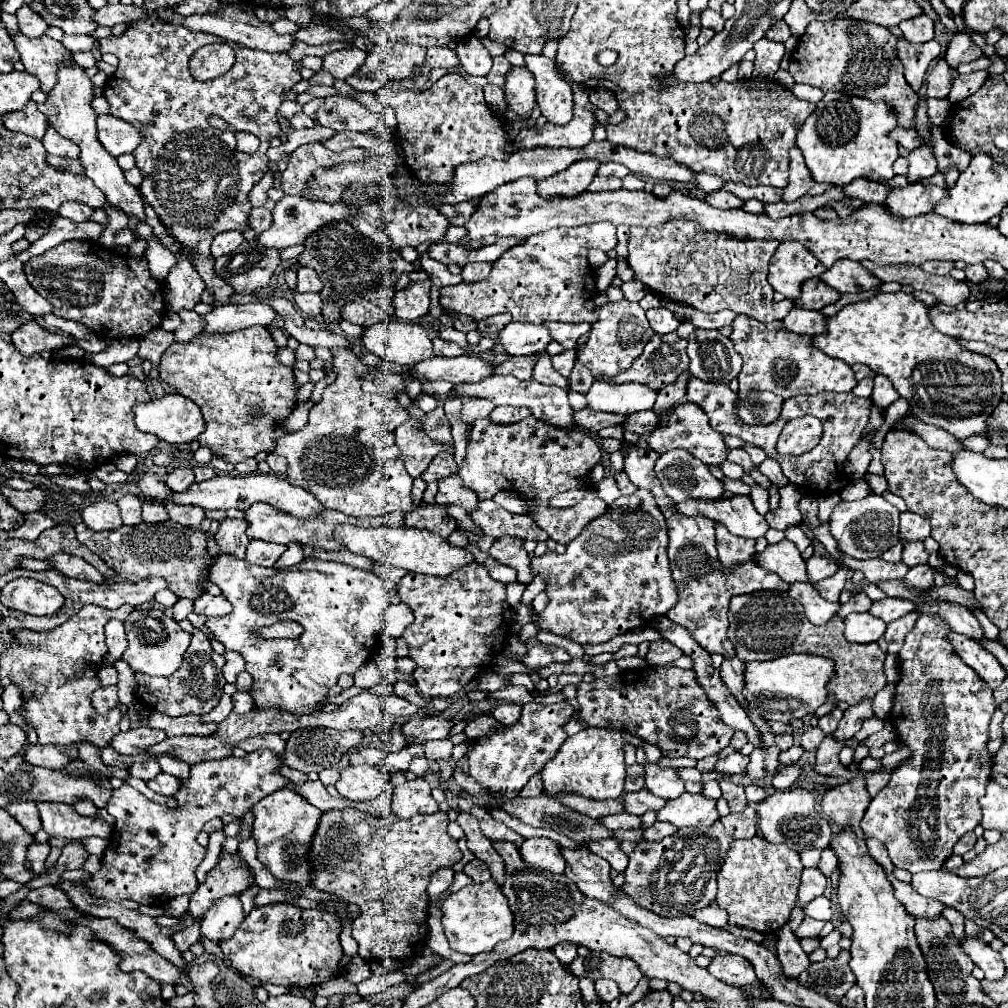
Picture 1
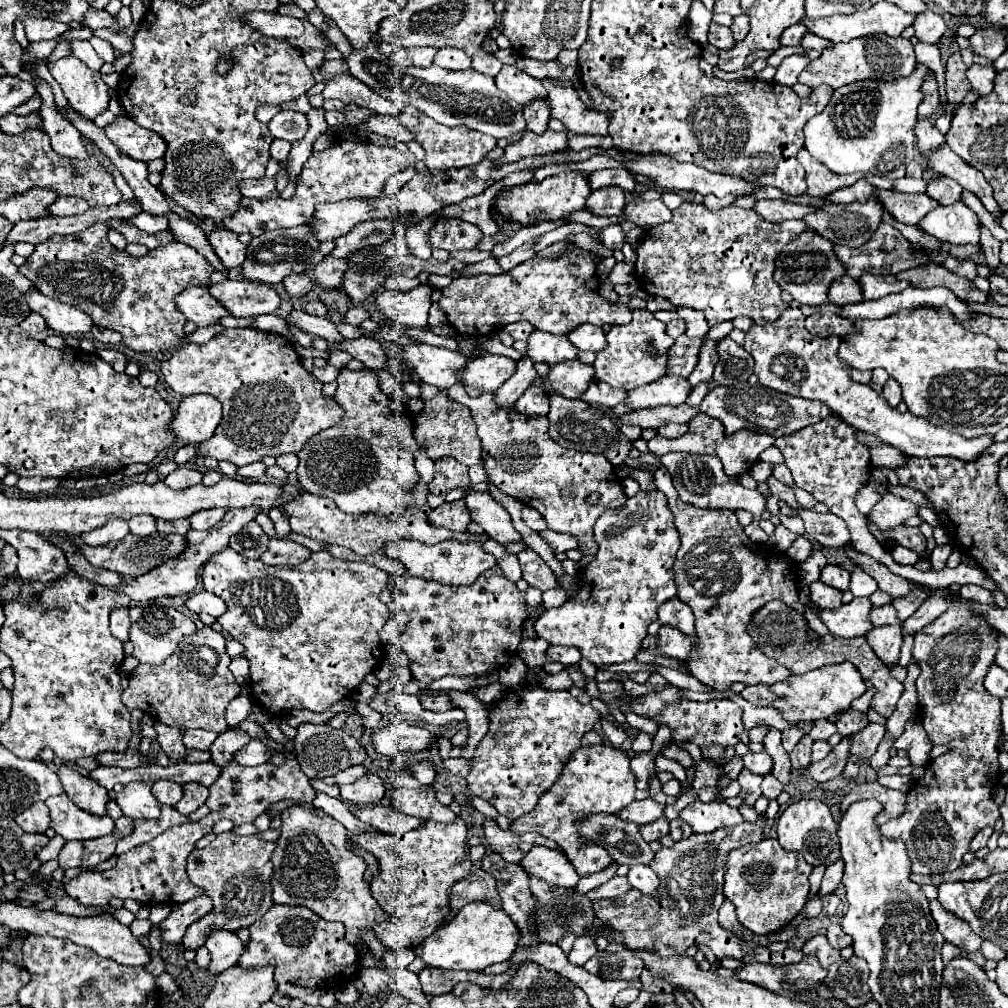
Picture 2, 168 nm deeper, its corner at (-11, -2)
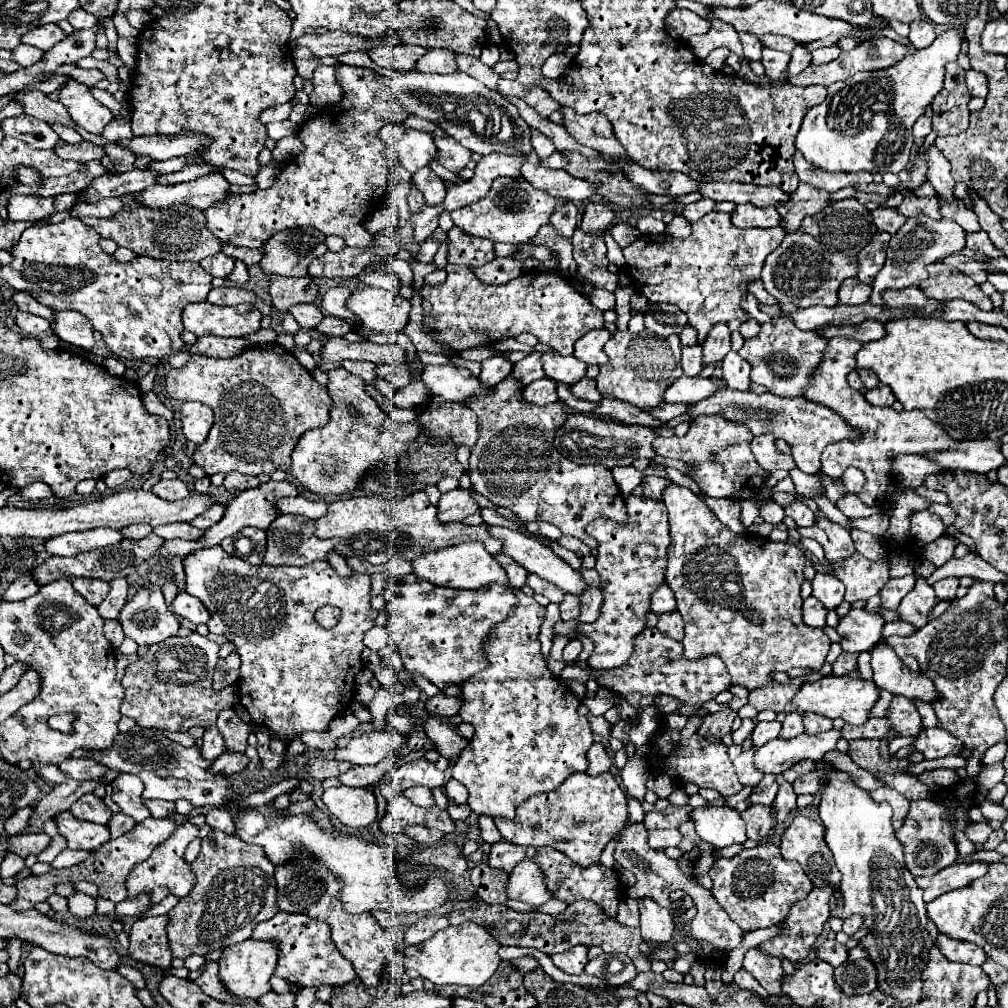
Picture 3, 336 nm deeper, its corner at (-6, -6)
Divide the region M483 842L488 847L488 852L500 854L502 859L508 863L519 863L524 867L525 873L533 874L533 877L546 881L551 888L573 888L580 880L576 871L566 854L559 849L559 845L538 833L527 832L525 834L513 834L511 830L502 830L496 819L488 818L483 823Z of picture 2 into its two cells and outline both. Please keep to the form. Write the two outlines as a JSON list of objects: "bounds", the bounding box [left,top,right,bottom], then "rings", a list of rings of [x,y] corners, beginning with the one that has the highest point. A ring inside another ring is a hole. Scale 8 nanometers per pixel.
[{"bounds":[483,818,559,863],"rings":[[[488,818],[483,823],[483,842],[488,847],[488,852],[500,854],[508,863],[520,863],[524,855],[533,846],[544,846],[550,849],[559,849],[559,845],[538,833],[513,834],[511,830],[502,830],[496,819]]]},{"bounds":[519,846,580,888],"rings":[[[533,846],[519,864],[525,873],[546,881],[551,888],[573,888],[580,880],[576,867],[561,849]]]}]

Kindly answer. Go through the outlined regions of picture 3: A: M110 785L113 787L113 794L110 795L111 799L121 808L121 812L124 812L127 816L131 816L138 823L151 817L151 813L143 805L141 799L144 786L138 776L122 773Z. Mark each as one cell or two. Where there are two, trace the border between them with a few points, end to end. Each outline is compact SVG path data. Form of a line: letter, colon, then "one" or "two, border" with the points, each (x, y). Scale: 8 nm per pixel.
A: one

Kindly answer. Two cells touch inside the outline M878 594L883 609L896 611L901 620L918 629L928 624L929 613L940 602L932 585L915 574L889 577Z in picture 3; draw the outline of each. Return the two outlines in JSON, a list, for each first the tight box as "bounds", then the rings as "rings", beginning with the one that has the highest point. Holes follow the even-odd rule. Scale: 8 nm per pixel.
[{"bounds":[878,574,917,611],"rings":[[[915,574],[905,575],[899,578],[889,577],[889,580],[878,593],[881,597],[882,608],[897,611],[901,600],[913,590],[916,583],[917,576]]]},{"bounds":[896,577,939,629],"rings":[[[917,577],[916,586],[904,596],[896,612],[901,620],[919,629],[928,624],[929,613],[939,602],[932,585],[926,579]]]}]

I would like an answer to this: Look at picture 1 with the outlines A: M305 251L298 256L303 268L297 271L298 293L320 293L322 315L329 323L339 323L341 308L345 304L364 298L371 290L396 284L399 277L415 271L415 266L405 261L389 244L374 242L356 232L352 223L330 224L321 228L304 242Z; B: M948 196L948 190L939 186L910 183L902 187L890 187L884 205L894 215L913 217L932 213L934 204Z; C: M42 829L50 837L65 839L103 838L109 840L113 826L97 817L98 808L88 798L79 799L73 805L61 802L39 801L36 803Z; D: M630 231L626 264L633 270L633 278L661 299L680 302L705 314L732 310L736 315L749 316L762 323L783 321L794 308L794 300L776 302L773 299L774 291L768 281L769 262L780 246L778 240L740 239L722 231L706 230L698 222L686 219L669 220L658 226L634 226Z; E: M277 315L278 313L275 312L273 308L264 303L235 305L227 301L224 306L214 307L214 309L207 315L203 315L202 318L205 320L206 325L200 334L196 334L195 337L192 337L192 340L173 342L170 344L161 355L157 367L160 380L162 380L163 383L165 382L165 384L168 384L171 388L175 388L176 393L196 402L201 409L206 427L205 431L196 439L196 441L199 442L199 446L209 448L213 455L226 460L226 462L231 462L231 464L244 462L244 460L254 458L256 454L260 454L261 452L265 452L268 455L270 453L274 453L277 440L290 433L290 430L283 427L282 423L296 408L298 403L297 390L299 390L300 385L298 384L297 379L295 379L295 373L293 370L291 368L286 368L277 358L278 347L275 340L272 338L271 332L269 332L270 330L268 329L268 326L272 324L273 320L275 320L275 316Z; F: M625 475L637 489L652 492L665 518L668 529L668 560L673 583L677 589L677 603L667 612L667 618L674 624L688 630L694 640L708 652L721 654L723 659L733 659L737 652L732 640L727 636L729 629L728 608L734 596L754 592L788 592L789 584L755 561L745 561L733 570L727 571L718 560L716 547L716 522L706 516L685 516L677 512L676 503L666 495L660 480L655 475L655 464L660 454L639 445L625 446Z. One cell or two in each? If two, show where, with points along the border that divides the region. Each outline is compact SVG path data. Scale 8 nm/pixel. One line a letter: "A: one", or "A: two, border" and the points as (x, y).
A: two, border (303, 267), (311, 267), (316, 272), (322, 284), (320, 292)
B: one
C: two, border (73, 805), (72, 807), (78, 813), (86, 816), (95, 816)
D: one
E: two, border (267, 327), (256, 324), (226, 333), (202, 332)
F: one

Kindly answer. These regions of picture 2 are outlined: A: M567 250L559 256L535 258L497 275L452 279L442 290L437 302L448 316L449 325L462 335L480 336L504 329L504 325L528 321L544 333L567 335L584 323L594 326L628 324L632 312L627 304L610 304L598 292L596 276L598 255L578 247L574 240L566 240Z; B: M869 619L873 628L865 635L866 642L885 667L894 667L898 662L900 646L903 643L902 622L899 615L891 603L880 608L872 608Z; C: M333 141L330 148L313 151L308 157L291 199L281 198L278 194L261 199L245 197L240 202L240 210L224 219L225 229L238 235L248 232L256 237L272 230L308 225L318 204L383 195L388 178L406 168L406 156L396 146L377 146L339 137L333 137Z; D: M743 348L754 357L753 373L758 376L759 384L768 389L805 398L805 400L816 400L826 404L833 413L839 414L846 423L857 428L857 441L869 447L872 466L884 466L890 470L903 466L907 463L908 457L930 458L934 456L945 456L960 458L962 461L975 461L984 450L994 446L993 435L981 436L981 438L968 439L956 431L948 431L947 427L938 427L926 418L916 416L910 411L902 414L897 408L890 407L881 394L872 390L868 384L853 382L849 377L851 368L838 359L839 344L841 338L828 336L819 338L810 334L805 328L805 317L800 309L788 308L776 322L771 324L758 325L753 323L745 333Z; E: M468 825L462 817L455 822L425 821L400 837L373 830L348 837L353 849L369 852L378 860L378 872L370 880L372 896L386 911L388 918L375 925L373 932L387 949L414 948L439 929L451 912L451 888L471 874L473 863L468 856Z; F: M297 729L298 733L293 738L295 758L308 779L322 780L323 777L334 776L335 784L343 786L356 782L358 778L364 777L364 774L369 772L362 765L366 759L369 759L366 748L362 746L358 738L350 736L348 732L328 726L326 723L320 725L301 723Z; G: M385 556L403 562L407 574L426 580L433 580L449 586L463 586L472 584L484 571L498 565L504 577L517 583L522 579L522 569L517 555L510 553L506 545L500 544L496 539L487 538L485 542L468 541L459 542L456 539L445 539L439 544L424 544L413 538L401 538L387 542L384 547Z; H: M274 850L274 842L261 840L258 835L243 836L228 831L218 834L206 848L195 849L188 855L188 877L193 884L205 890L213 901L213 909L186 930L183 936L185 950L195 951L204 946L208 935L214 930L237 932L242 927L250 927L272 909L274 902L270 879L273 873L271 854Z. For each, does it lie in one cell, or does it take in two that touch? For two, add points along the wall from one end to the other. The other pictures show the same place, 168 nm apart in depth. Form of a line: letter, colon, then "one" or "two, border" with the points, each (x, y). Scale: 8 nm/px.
A: one
B: two, border (900, 625), (884, 624), (873, 627)
C: one
D: two, border (858, 432), (870, 433), (908, 456)
E: one
F: two, border (361, 765), (350, 765), (333, 775)
G: two, border (481, 542), (481, 546), (495, 558), (497, 564)
H: one

